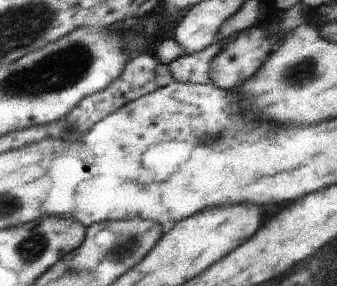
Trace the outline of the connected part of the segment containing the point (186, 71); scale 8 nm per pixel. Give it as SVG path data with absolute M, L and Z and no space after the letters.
M232 39L215 41L207 48L192 55L184 54L168 64L172 77L175 81L191 84L209 84L211 59Z

